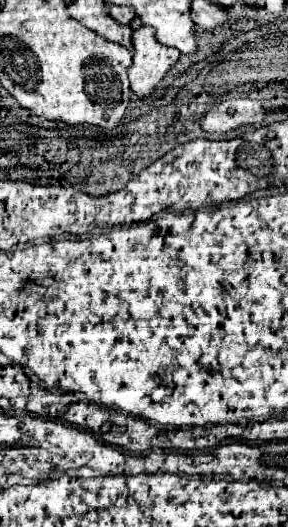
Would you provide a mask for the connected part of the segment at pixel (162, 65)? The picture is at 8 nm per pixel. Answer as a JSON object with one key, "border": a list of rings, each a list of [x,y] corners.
{"border":[[[139,27],[133,31],[133,63],[129,67],[129,81],[131,89],[137,97],[149,97],[161,77],[173,67],[179,59],[179,51],[171,47],[163,47],[155,39],[153,27]]]}

